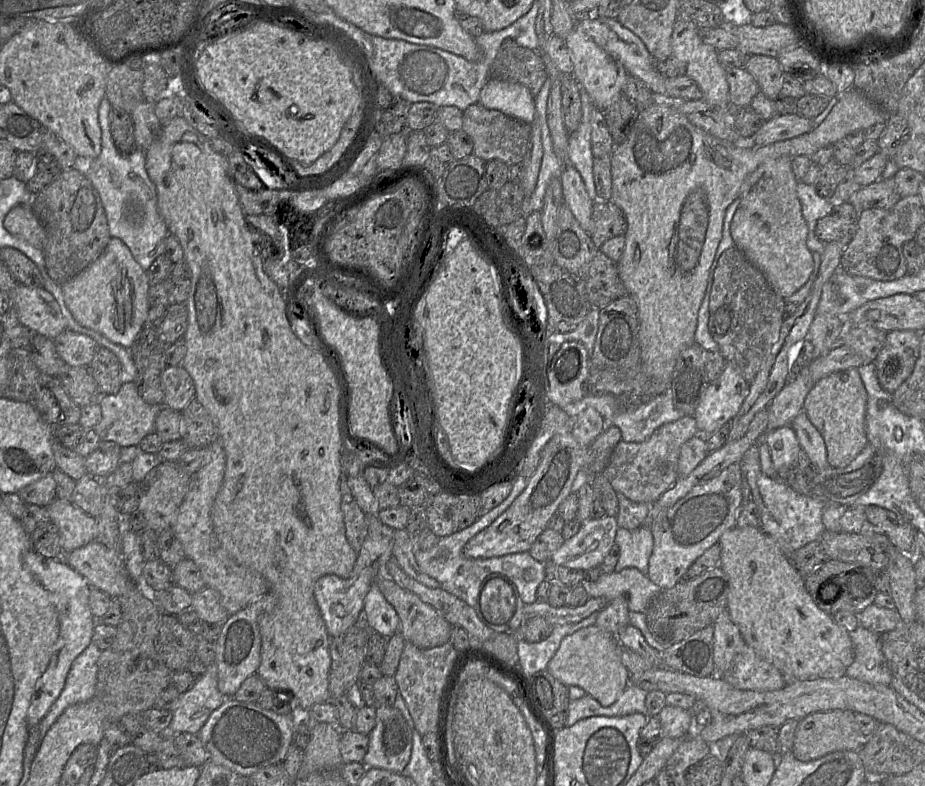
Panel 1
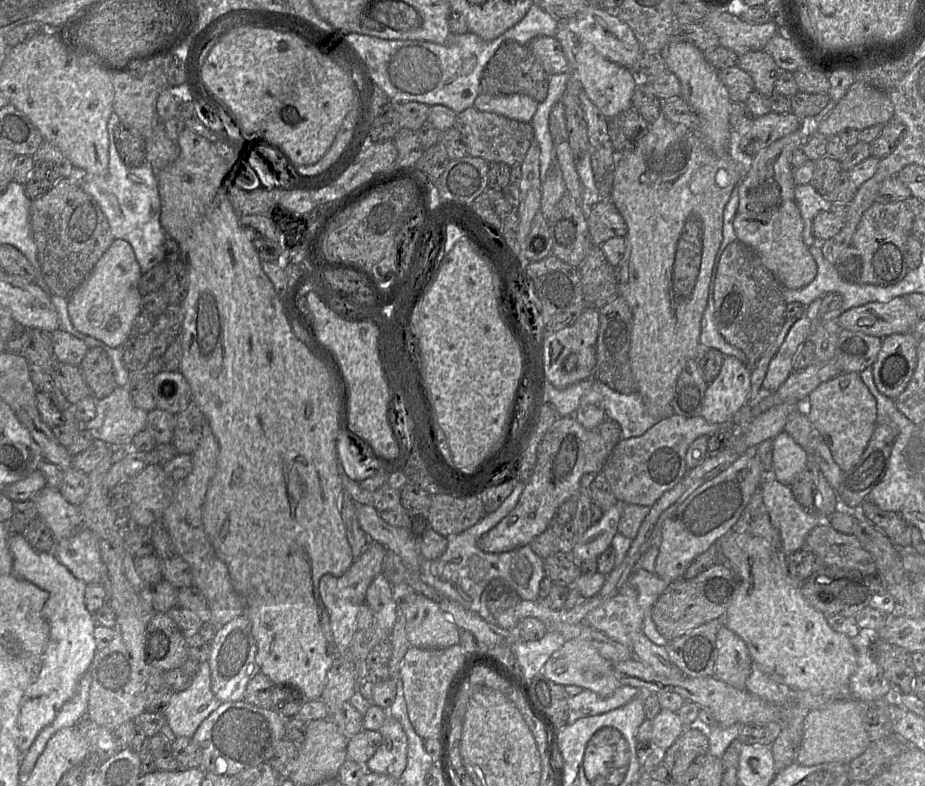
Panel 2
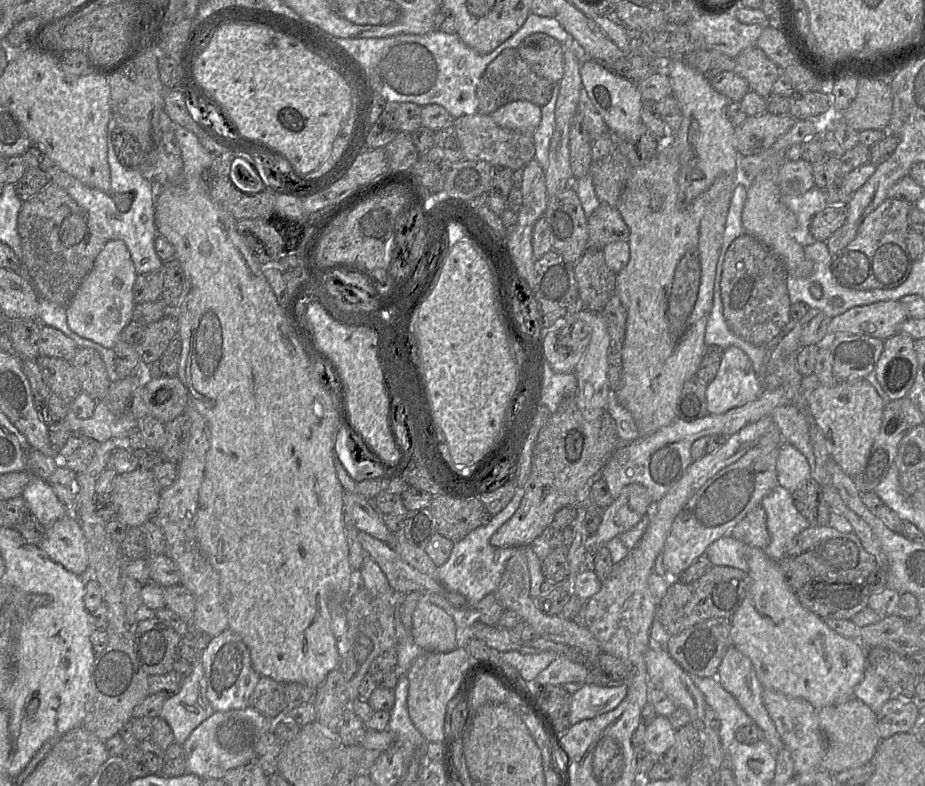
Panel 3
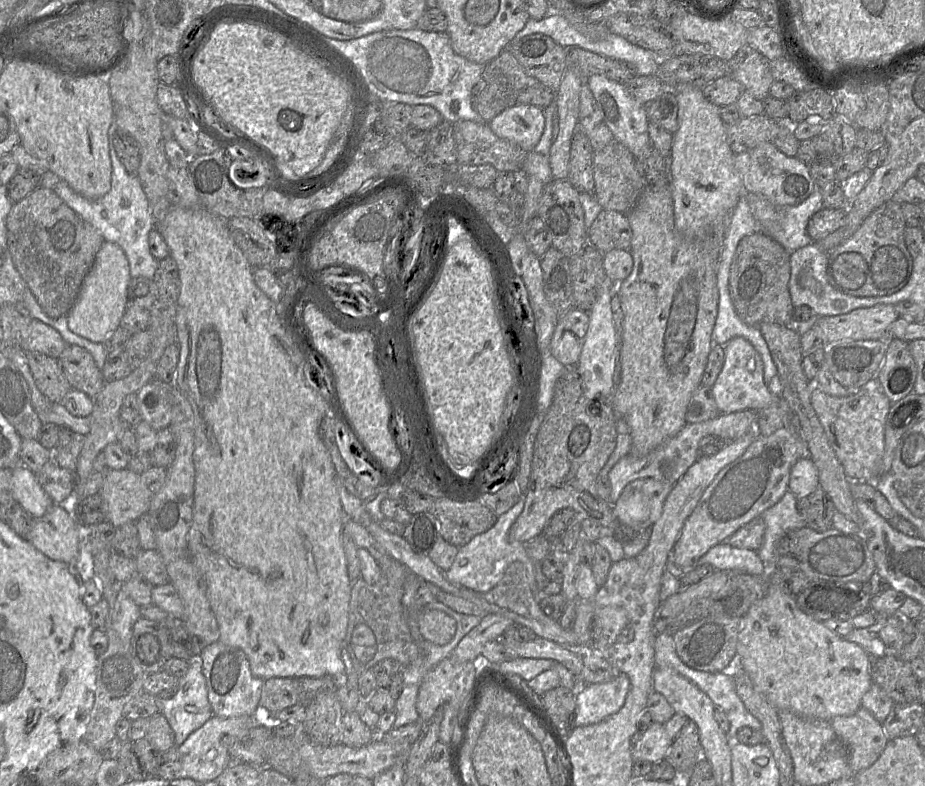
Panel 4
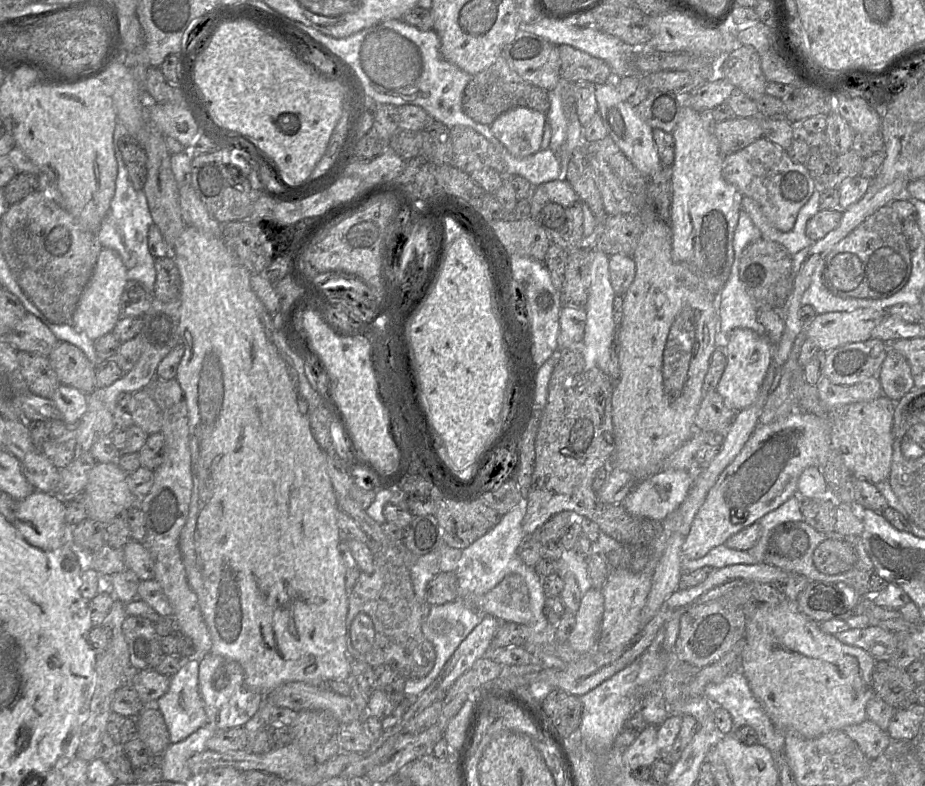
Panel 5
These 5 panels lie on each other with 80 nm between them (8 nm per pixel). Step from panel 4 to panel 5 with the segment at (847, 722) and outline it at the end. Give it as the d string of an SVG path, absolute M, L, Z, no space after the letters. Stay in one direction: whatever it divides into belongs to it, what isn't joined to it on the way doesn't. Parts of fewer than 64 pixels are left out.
M866 719L860 724L850 725L843 729L869 759L876 759L888 747L892 739L874 722Z

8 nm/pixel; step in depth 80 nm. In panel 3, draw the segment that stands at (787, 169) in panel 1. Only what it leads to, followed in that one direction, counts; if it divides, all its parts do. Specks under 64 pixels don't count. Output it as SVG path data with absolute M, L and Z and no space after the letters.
M796 120L793 126L770 148L759 153L764 156L766 168L752 181L747 182L747 197L741 215L742 226L746 233L769 247L784 264L788 276L797 278L811 275L813 263L806 259L803 247L793 238L793 233L797 228L797 219L795 214L781 202L782 194L777 185L777 175L779 168L786 160L786 150L792 145L805 142L818 132L821 125L820 121L815 120Z

